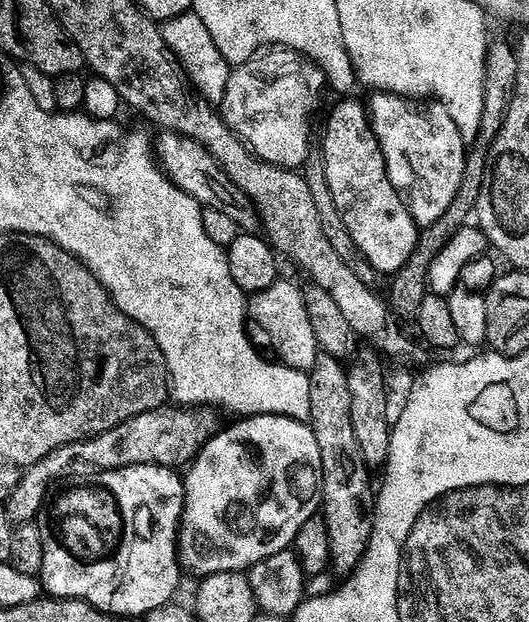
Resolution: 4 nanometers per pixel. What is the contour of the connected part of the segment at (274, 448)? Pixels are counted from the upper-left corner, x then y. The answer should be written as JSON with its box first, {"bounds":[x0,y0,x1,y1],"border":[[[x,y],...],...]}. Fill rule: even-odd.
{"bounds":[178,416,322,577],"border":[[[250,416],[235,421],[233,428],[225,427],[217,433],[207,446],[197,454],[187,469],[188,477],[182,484],[184,494],[184,513],[182,519],[182,531],[178,536],[178,544],[181,549],[188,548],[188,556],[192,564],[201,572],[201,577],[213,576],[216,573],[247,573],[256,564],[263,564],[279,552],[289,551],[296,543],[298,530],[310,522],[310,518],[317,515],[322,504],[322,454],[318,446],[318,438],[314,434],[312,425],[301,420],[291,420],[288,416]]]}

